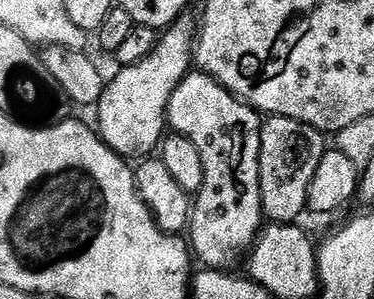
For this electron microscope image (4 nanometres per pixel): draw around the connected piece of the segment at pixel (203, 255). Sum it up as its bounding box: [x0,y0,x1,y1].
[167,71,264,271]

